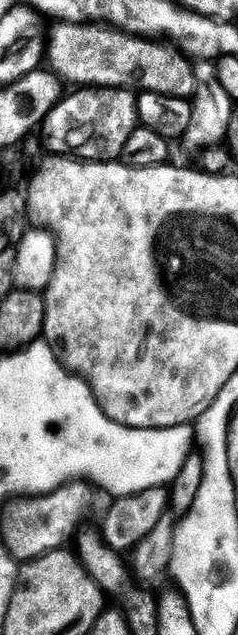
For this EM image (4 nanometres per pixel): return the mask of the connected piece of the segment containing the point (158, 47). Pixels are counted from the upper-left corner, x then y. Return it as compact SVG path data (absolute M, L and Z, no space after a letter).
M59 21L54 26L45 55L48 60L51 58L50 70L64 84L75 83L71 85L79 89L117 87L136 93L148 91L186 100L197 90L196 64L170 42L131 35L98 21L82 25Z

